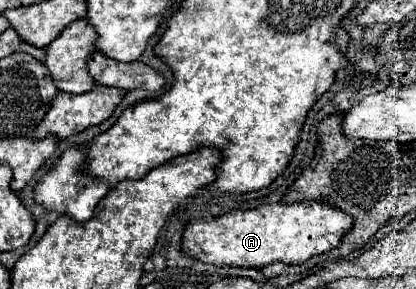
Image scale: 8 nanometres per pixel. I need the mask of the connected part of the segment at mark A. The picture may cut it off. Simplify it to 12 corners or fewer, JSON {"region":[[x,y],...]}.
{"region":[[318,201],[190,219],[182,251],[210,265],[300,265],[352,219]]}

